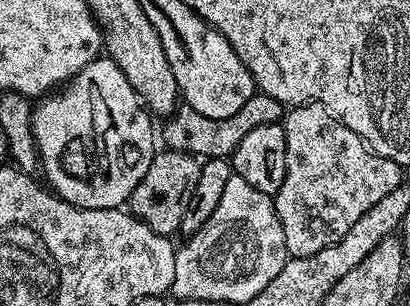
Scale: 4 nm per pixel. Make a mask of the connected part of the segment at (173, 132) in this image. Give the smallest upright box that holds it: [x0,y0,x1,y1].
[159,93,283,159]

